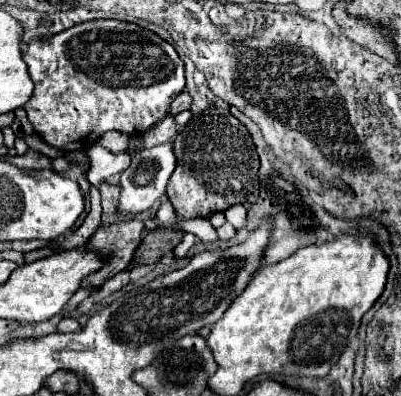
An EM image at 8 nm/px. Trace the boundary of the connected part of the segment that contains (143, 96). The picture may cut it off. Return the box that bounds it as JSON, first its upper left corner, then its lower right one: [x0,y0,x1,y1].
[22,20,184,152]

